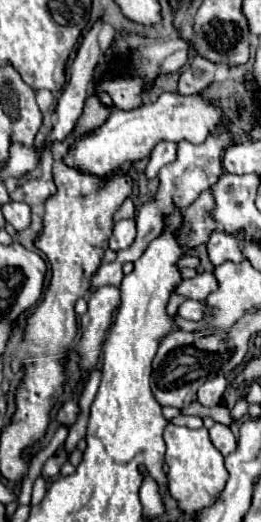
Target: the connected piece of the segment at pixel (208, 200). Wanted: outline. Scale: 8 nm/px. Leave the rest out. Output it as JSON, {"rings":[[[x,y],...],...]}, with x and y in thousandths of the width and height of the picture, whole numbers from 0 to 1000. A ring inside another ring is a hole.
{"rings":[[[808,362],[778,366],[716,400],[693,439],[693,469],[709,485],[732,485],[755,469],[793,466],[801,446],[839,435],[839,427],[808,416],[808,404],[824,400],[824,381]]]}

